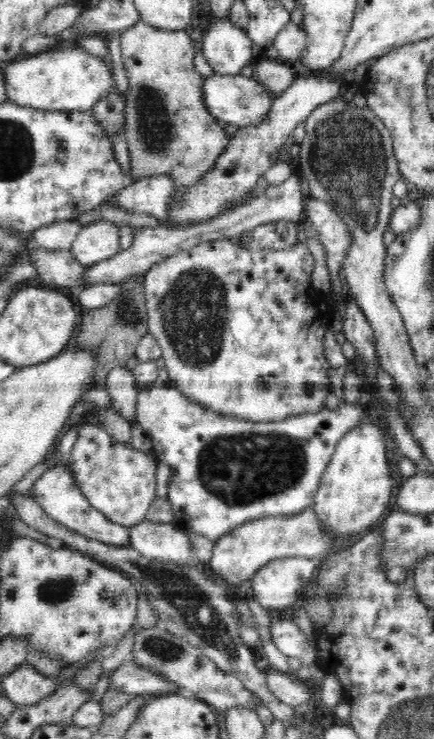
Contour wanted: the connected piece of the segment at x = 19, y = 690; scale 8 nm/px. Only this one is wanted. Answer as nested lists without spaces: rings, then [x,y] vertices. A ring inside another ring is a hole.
[[[28,663],[1,680],[3,692],[16,705],[32,706],[57,691],[53,678],[46,678]]]

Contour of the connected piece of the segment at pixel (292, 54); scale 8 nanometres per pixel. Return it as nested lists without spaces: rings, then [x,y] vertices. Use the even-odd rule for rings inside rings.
[[[290,20],[275,36],[272,46],[278,51],[279,60],[296,63],[306,51],[308,42],[310,39],[308,39],[308,33],[306,33],[303,23],[295,24]]]

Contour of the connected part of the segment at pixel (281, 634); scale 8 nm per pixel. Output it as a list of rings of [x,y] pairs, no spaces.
[[[292,619],[274,620],[270,638],[282,654],[299,658],[302,666],[309,666],[316,661],[314,647],[308,643],[307,636]]]

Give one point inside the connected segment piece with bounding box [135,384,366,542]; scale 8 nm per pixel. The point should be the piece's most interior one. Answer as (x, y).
(226, 471)

